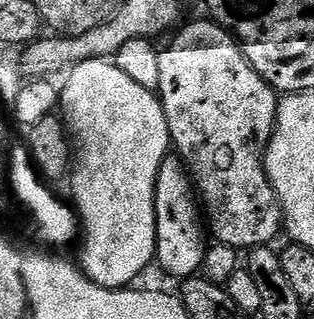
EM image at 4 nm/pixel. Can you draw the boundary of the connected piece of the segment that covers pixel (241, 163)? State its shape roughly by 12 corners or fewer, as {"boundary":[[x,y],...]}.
{"boundary":[[211,19],[160,52],[158,99],[211,235],[271,245],[278,93]]}

